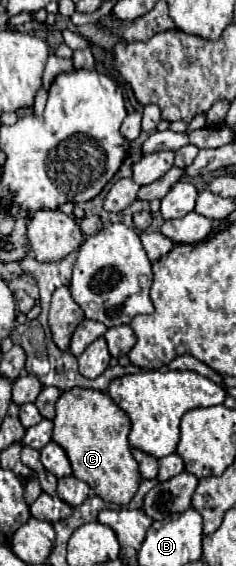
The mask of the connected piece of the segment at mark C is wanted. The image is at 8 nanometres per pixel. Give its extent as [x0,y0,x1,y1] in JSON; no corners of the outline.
[52,387,140,505]

